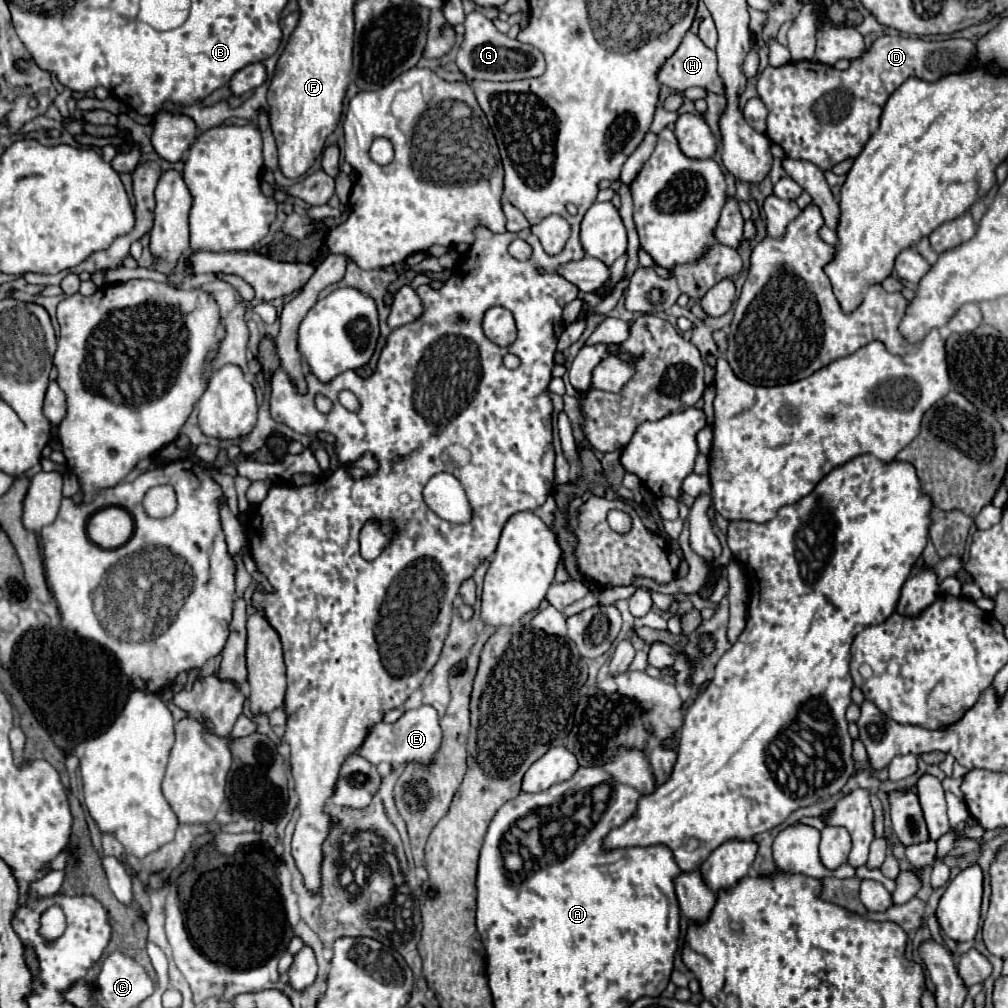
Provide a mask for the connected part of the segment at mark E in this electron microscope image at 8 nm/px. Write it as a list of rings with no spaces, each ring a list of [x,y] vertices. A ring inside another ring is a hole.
[[[422,705],[420,709],[406,711],[396,723],[376,723],[368,731],[368,737],[364,739],[362,747],[358,749],[358,755],[370,761],[372,765],[378,765],[382,761],[386,763],[410,763],[420,761],[428,763],[434,753],[440,747],[440,725],[438,725],[438,713],[430,705]]]

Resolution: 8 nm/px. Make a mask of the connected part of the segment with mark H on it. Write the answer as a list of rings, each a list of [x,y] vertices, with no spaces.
[[[688,31],[680,47],[660,67],[658,83],[668,85],[674,91],[703,87],[708,92],[722,94],[723,84],[717,72],[716,52],[704,47],[698,35]]]

